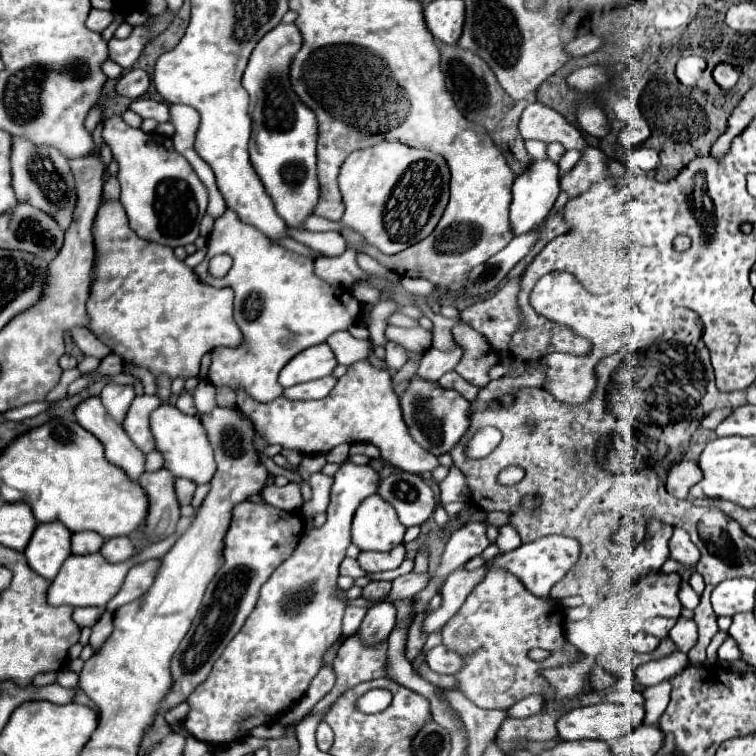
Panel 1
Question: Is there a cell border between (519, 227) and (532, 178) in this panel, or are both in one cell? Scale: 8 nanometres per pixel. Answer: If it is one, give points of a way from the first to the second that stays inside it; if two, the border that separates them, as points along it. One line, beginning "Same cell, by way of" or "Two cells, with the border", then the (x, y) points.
Same cell, by way of (529, 217)

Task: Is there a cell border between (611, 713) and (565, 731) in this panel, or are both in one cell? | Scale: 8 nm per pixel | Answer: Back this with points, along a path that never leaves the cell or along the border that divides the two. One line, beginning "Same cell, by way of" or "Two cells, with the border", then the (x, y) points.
Same cell, by way of (581, 728)

